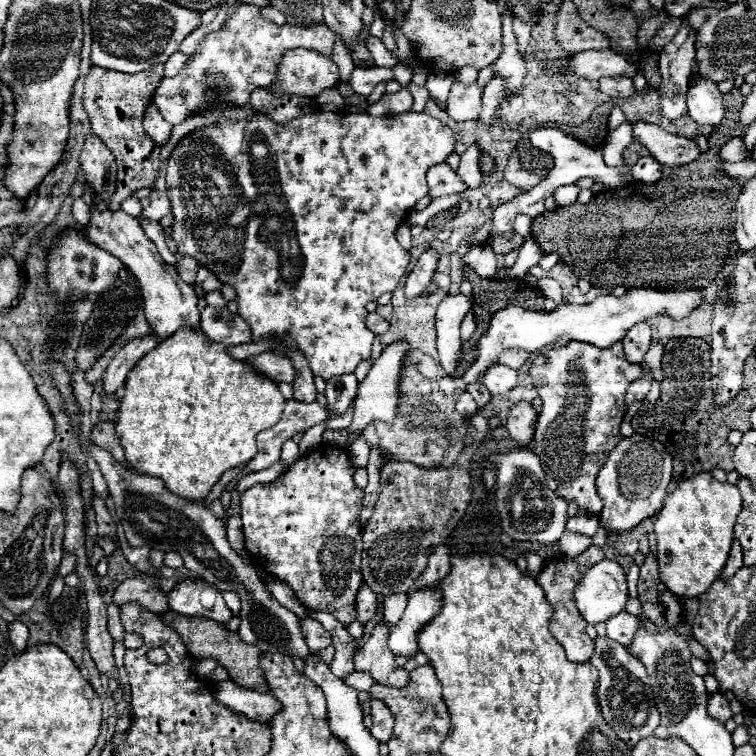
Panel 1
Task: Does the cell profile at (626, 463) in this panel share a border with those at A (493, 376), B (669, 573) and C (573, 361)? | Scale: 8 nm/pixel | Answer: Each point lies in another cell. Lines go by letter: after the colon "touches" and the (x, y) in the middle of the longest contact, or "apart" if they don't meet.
A: apart
B: touches (663, 504)
C: touches (599, 473)

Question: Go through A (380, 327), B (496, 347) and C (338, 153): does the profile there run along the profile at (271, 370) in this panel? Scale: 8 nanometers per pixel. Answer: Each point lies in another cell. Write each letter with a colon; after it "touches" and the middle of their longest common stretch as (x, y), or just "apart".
A: apart
B: apart
C: touches (278, 353)

